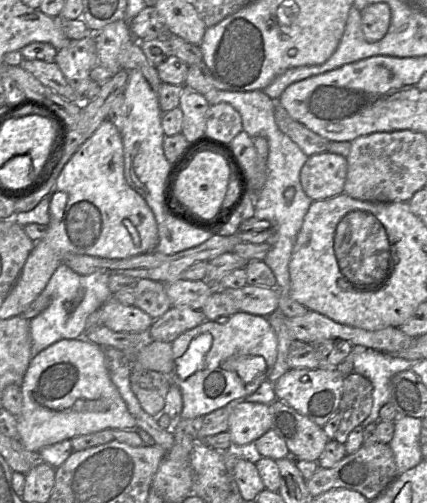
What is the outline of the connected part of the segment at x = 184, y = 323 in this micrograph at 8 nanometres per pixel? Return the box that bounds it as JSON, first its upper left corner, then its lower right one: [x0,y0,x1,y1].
[147,306,206,343]

